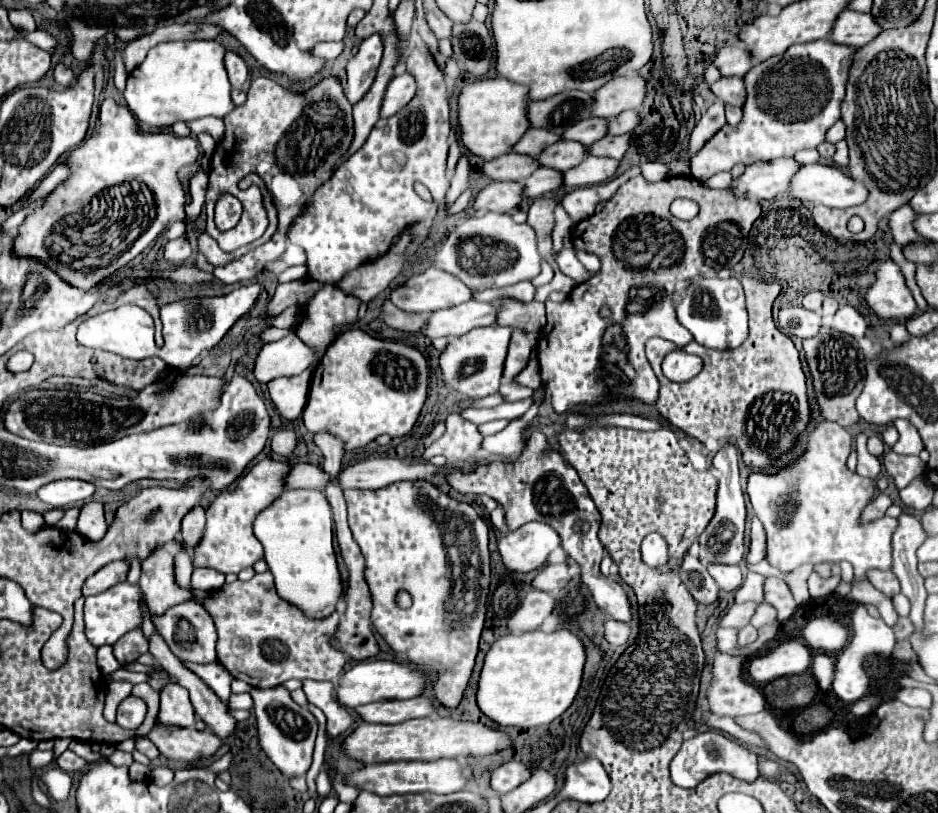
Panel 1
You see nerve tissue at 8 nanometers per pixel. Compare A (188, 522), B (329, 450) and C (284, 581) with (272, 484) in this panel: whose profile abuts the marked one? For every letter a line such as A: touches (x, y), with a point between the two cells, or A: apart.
A: touches (202, 532)
B: apart
C: touches (254, 520)

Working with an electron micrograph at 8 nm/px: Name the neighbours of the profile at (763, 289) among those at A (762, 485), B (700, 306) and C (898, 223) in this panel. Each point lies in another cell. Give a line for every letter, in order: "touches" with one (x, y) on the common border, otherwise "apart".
A: touches (762, 472)
B: touches (718, 348)
C: apart

